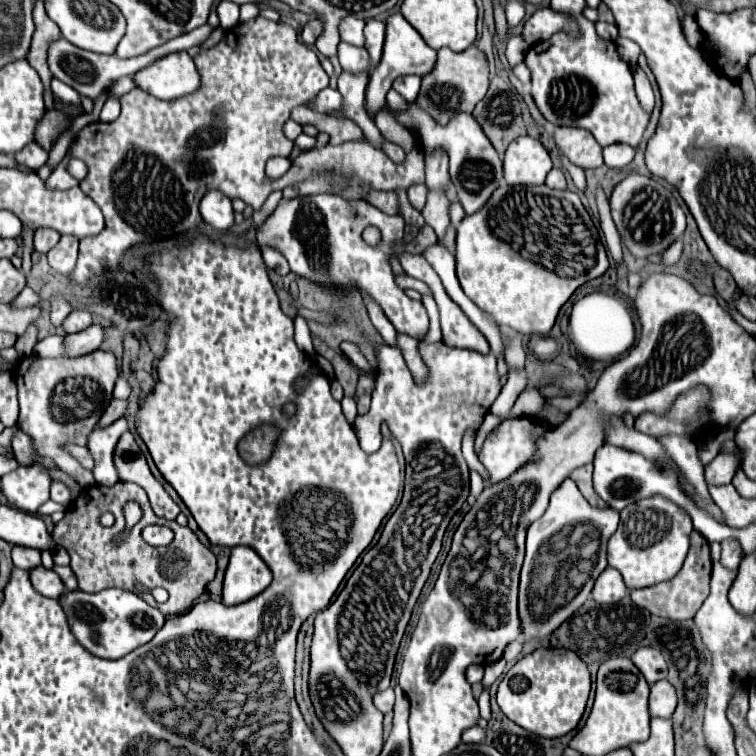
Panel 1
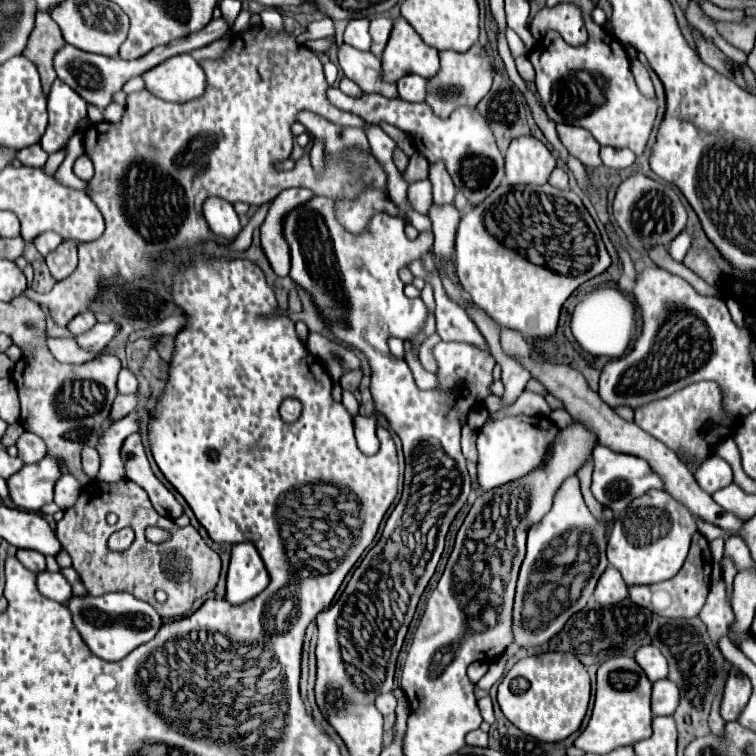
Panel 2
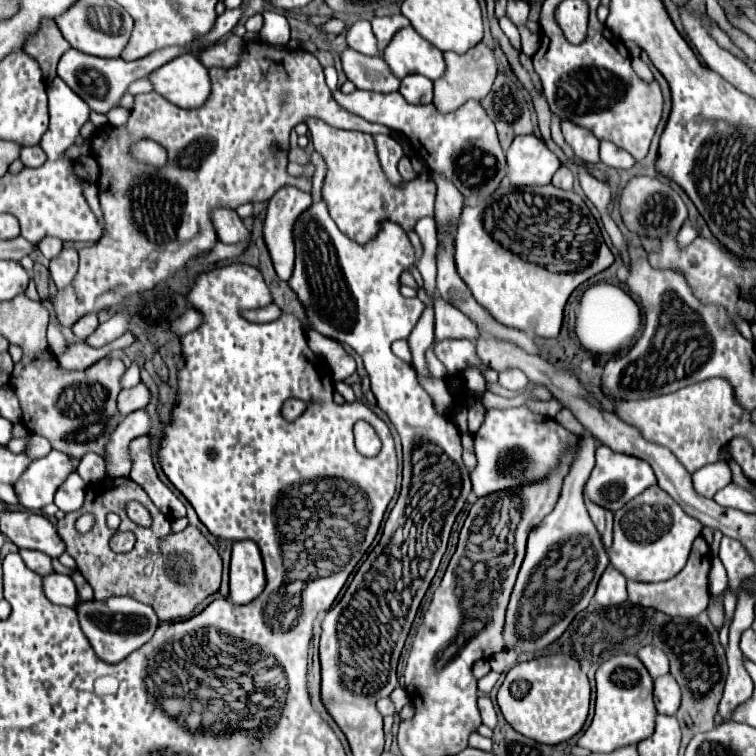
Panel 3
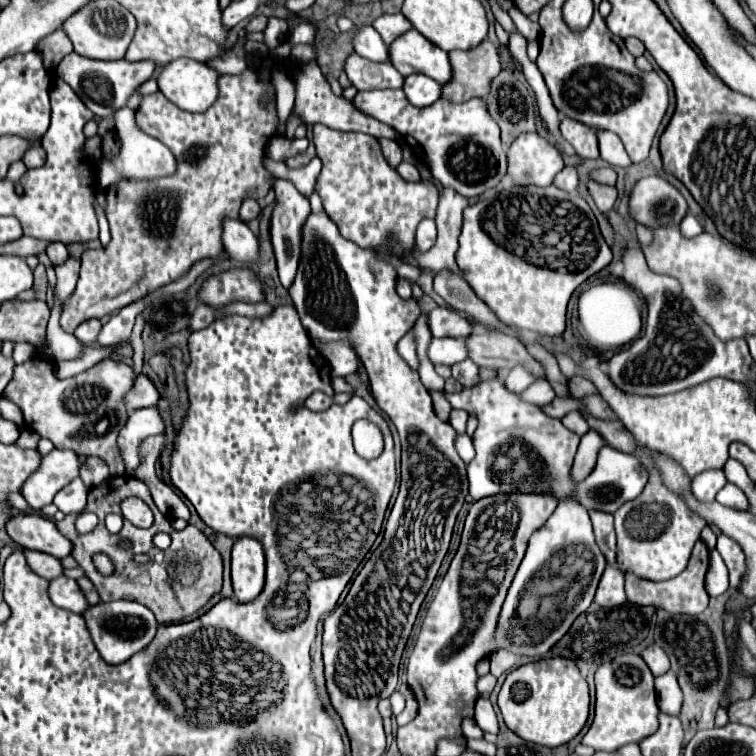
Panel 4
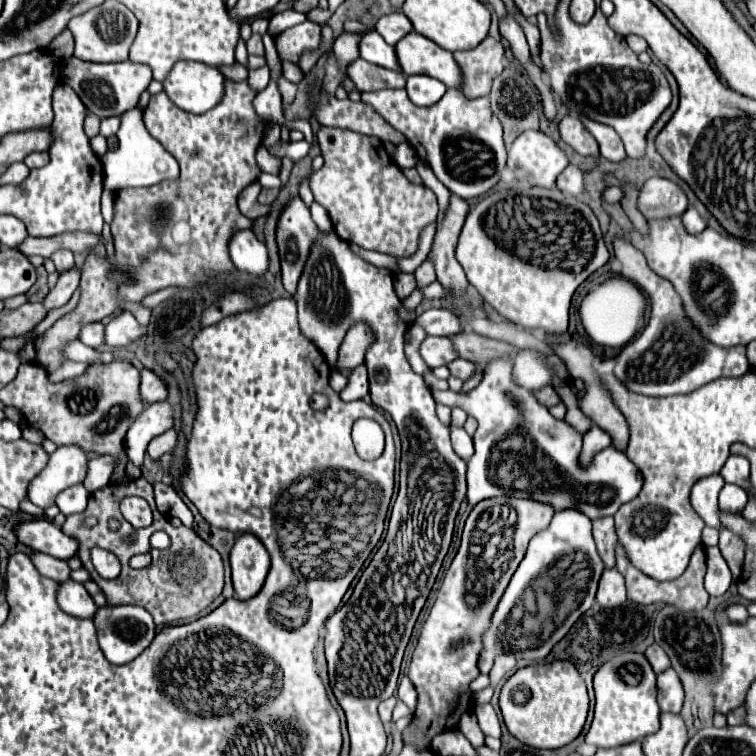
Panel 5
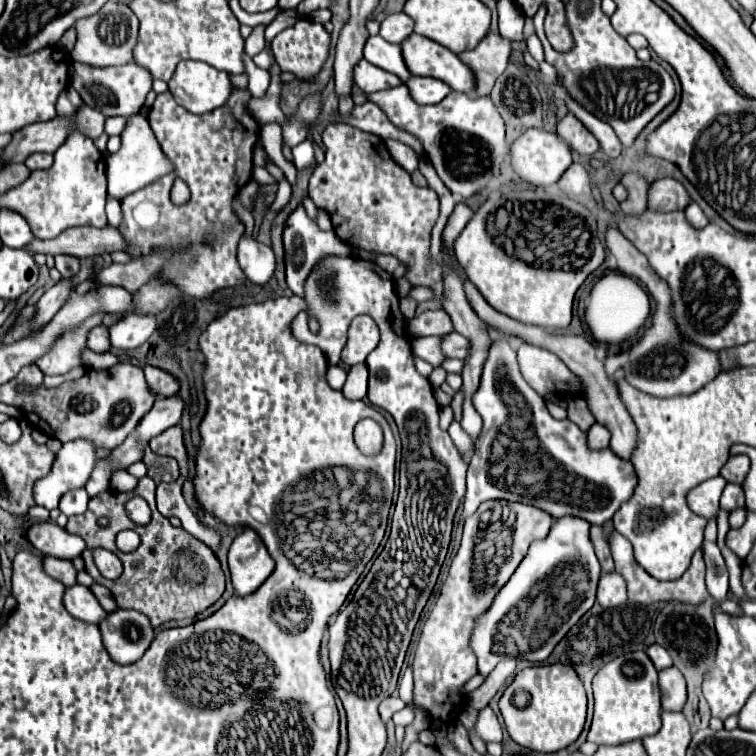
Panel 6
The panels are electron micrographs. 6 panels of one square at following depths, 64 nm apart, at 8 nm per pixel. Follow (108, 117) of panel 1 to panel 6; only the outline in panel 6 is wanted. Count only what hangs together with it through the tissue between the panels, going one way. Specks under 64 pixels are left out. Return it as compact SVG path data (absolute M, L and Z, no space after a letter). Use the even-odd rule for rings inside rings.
M138 112L136 116L130 116L126 122L124 132L120 134L122 138L122 146L116 154L108 154L106 156L106 178L108 178L108 194L116 200L122 200L124 196L152 184L154 180L172 174L174 166L172 162L164 156L146 116L142 112Z

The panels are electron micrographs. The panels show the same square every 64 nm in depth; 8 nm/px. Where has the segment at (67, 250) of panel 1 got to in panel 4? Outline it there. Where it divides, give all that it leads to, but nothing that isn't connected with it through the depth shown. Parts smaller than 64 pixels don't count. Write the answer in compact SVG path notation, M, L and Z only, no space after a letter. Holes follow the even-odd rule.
M70 256L64 264L54 266L54 270L56 270L56 296L60 300L64 300L76 288L76 280L78 280L78 272L80 272L80 260Z

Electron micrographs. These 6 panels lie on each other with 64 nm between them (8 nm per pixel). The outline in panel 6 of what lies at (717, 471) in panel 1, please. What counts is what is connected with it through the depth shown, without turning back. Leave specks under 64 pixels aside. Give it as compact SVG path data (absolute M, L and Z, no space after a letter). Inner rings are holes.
M716 476L712 480L704 480L696 488L688 492L688 506L694 514L704 516L706 520L718 518L718 500L720 500L720 490L724 490L726 480L722 476Z

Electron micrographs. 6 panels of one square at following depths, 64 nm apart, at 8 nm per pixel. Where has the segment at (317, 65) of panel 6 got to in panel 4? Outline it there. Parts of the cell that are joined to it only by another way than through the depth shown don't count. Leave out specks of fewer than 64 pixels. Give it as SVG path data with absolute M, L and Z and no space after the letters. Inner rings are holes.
M300 24L294 28L294 32L290 34L288 40L292 44L310 44L310 42L314 42L314 36L316 36L316 30L310 24Z

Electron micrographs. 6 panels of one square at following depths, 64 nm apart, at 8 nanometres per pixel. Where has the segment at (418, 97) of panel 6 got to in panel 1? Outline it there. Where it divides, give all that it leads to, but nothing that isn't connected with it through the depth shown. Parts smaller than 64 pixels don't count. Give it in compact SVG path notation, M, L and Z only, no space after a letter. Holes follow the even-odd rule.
M400 76L392 82L392 88L412 104L420 90L420 76Z

